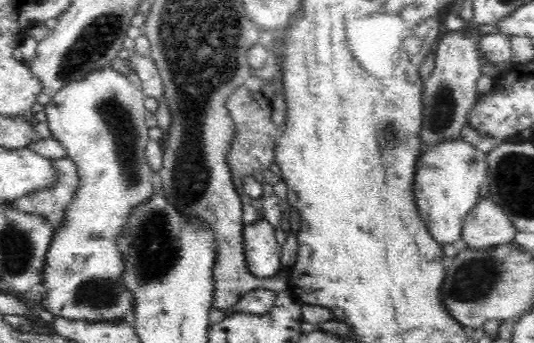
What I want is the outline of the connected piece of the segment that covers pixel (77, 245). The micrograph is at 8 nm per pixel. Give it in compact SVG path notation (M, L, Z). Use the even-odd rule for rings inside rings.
M111 64L88 72L77 82L65 85L56 96L44 106L42 118L47 120L54 139L67 151L76 165L79 185L75 197L67 206L64 226L53 234L43 272L43 292L41 306L53 316L66 320L87 320L88 322L122 322L126 312L134 309L136 301L132 291L124 283L124 255L118 249L118 236L124 231L128 216L136 204L157 191L158 172L148 166L145 150L150 136L145 121L147 109L144 107L145 95L129 82L124 73Z

